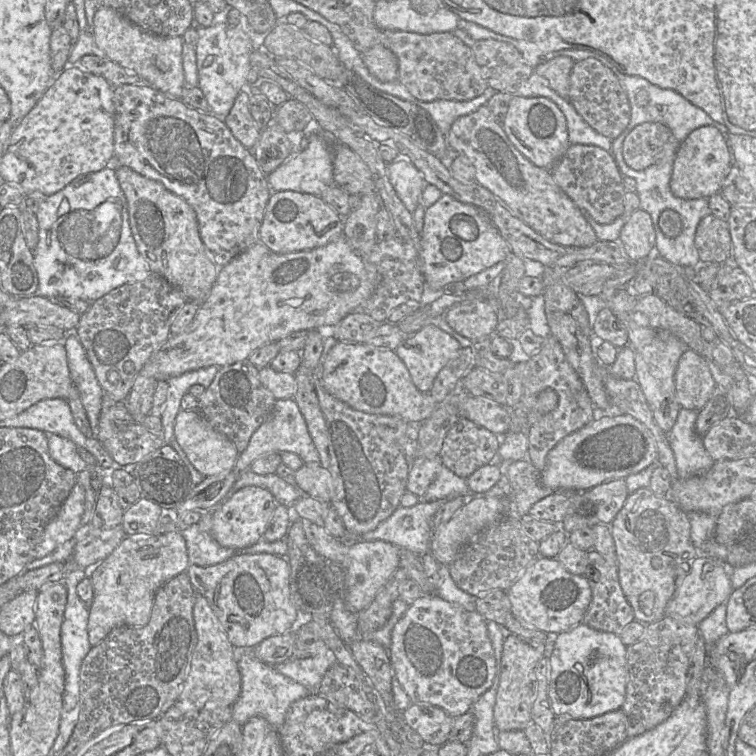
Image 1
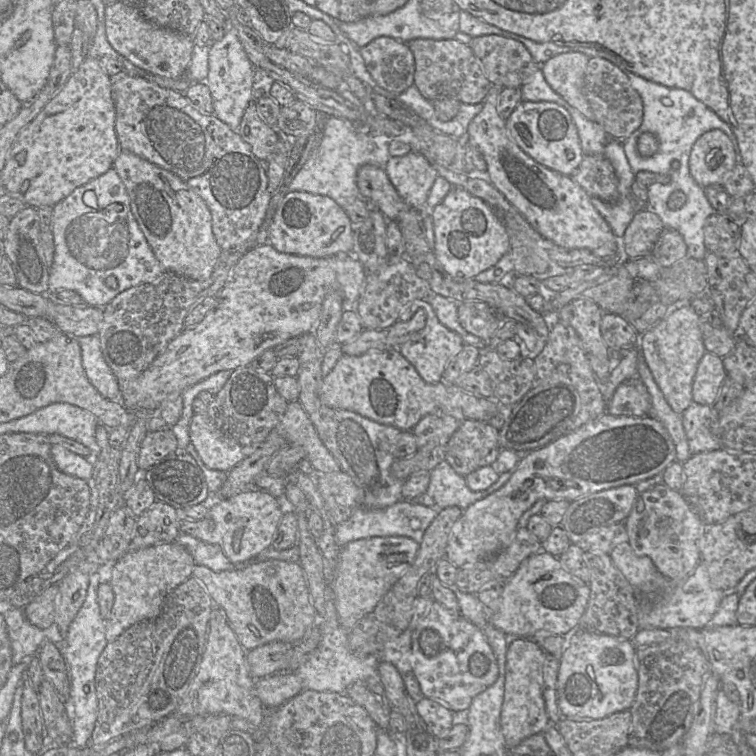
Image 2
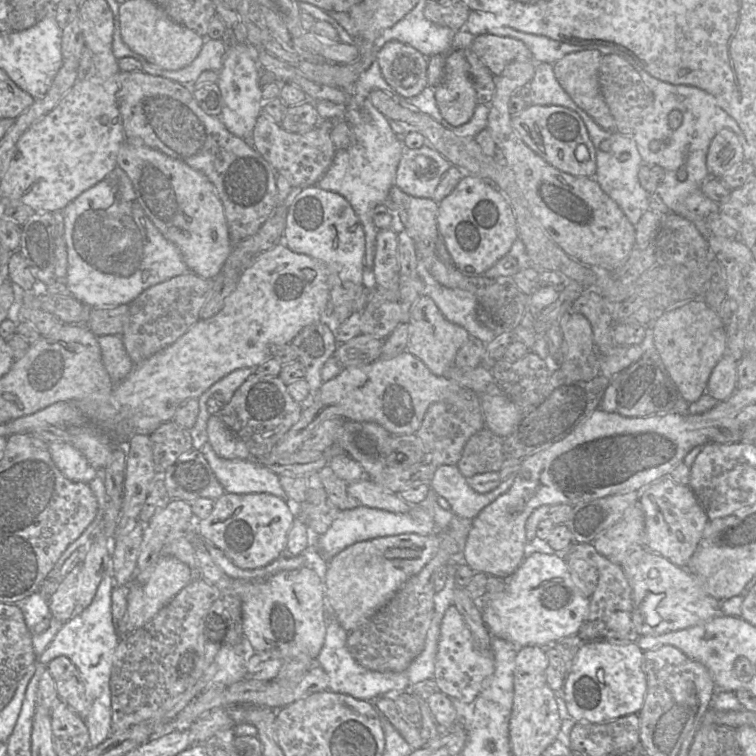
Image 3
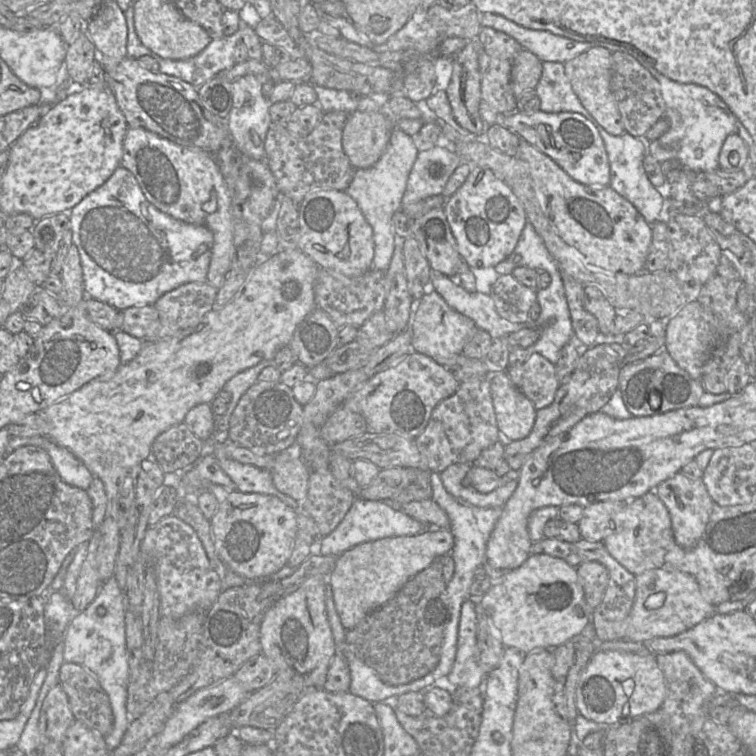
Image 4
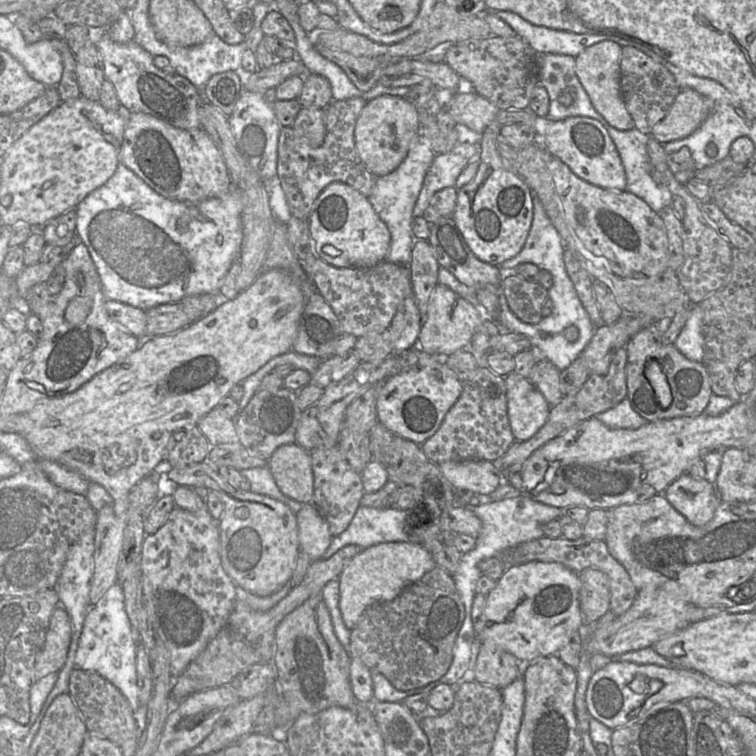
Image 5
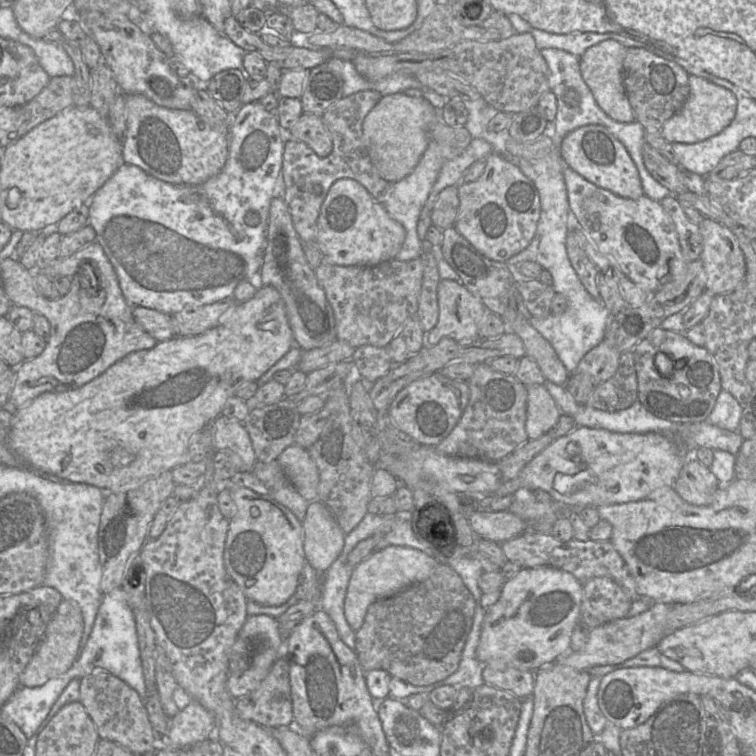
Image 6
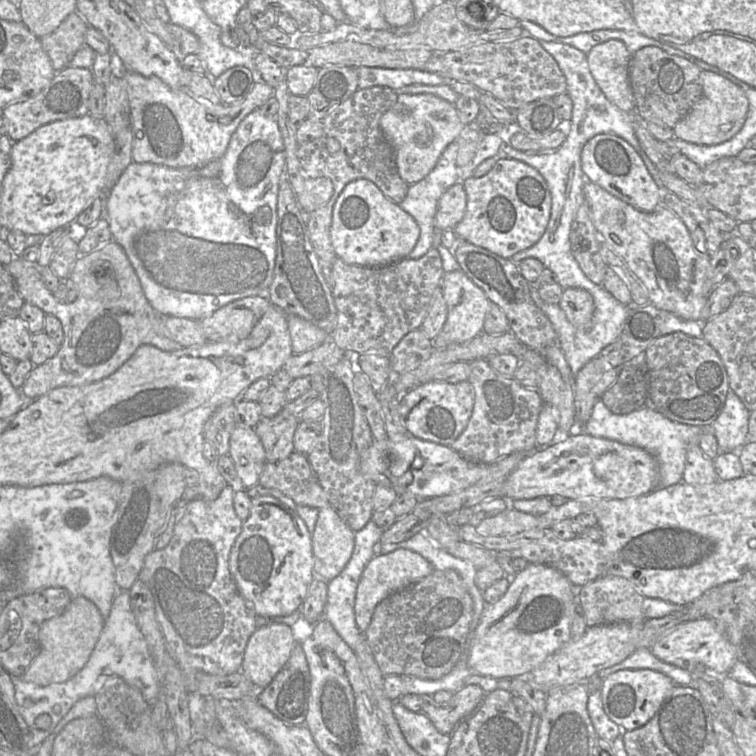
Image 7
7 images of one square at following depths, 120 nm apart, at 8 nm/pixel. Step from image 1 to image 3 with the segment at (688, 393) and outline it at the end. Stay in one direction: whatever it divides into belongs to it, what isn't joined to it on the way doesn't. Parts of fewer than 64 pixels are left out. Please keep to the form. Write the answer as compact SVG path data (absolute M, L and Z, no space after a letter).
M725 354L714 367L708 383L706 393L723 402L732 396L737 390L738 362L728 354Z

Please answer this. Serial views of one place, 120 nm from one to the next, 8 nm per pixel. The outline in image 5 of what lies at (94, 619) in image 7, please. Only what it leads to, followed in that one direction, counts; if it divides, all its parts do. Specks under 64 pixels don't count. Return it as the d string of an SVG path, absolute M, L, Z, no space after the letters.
M59 605L50 618L44 645L35 659L32 670L33 682L61 670L67 658L71 635L70 617Z

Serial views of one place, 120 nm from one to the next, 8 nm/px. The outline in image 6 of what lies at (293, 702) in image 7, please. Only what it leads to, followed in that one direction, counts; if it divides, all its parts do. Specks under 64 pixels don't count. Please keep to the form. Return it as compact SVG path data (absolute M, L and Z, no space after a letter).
M279 657L256 690L235 699L238 716L267 729L289 726L294 721L289 668L288 660Z

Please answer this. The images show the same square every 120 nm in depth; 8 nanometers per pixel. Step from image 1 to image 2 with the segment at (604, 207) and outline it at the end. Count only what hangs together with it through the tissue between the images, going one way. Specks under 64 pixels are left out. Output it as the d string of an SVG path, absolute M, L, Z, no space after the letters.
M601 154L584 155L577 170L570 176L574 182L582 187L591 198L616 202L619 199L618 178L614 168L607 158Z

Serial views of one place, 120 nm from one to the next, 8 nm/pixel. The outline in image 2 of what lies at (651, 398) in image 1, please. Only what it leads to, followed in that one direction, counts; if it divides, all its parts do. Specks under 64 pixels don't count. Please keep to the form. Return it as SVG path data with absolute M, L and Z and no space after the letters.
M690 305L675 309L647 330L641 338L637 335L636 348L638 352L642 351L668 405L674 412L682 415L693 402L694 376L700 360L707 352L700 330L700 316Z

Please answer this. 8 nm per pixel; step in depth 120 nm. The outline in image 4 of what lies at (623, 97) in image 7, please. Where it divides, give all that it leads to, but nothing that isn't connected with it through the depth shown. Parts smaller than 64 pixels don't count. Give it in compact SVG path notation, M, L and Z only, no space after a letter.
M595 45L575 58L564 63L565 74L574 93L583 107L611 135L625 132L621 115L610 88L611 49L610 45Z

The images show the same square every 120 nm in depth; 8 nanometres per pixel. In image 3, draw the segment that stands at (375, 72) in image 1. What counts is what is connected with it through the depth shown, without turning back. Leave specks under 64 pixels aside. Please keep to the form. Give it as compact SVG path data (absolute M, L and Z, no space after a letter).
M389 41L376 51L381 74L404 98L418 95L427 87L428 58L410 45Z

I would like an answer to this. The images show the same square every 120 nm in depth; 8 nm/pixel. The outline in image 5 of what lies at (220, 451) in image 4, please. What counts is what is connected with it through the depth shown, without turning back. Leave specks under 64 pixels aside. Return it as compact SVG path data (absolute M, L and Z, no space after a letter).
M268 466L240 470L240 473L250 482L250 491L267 495L287 505L295 514L304 503L298 502L281 492Z

